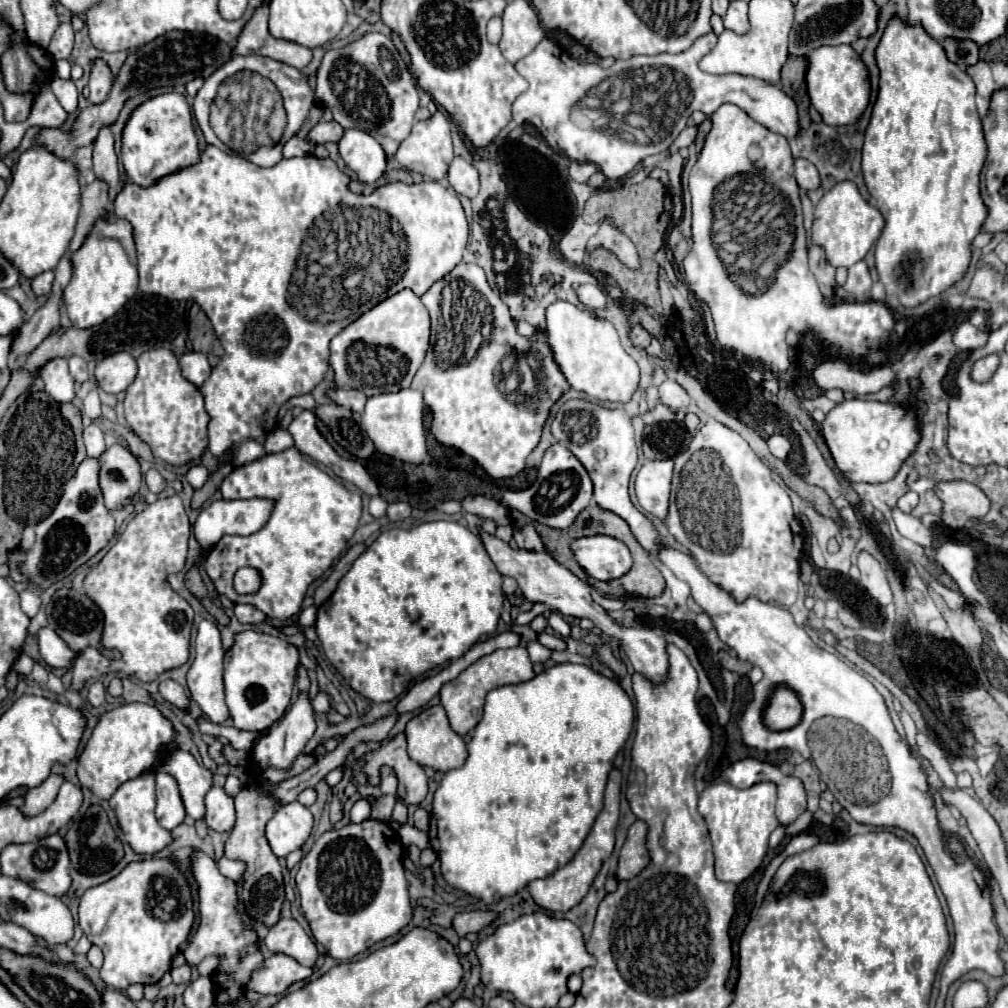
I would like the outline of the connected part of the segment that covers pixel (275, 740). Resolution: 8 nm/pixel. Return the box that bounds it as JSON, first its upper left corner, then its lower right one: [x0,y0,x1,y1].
[251,665,315,771]

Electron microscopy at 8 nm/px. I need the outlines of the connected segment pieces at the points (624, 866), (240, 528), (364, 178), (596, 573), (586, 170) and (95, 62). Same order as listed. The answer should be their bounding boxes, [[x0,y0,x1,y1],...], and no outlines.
[[617,821,651,879],[193,497,275,547],[339,129,387,183],[571,535,631,581],[569,161,597,183],[89,59,113,103]]

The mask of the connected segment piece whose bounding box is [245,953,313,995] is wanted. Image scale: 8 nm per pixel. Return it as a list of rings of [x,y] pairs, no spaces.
[[[279,953],[263,959],[263,965],[251,973],[251,979],[247,981],[245,989],[261,995],[277,995],[283,993],[295,981],[309,979],[311,973],[311,967],[303,967],[293,957]]]

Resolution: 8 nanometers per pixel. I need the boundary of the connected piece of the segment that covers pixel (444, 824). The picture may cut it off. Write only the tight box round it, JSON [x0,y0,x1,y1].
[429,663,635,905]

